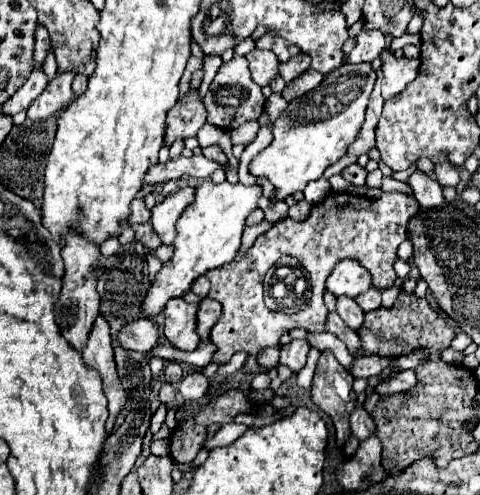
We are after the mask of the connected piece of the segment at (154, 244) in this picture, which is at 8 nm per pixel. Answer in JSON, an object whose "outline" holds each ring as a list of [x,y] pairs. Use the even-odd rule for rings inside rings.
{"outline":[[[150,222],[136,224],[136,226],[132,226],[132,228],[134,228],[134,232],[136,232],[136,240],[142,242],[148,250],[154,250],[154,248],[158,248],[158,246],[162,244],[162,242],[160,242],[160,236],[154,232],[154,228],[152,228]]]}

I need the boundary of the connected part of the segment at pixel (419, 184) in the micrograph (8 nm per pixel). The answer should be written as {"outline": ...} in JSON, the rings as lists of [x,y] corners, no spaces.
{"outline":[[[416,170],[406,182],[412,186],[414,198],[418,200],[418,204],[442,204],[444,202],[440,184],[436,184],[436,180],[432,180],[428,174],[422,174]]]}

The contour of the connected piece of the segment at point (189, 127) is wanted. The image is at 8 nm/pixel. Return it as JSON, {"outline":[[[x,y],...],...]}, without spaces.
{"outline":[[[188,94],[176,102],[176,106],[168,112],[166,118],[166,144],[174,144],[176,140],[186,140],[196,136],[196,132],[204,126],[204,104],[196,94]]]}

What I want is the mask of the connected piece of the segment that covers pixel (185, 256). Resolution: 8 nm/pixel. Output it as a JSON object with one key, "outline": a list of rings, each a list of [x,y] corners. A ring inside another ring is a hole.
{"outline":[[[206,178],[200,186],[196,186],[196,200],[184,210],[176,224],[178,236],[174,240],[174,256],[162,266],[154,286],[144,298],[144,316],[160,314],[166,300],[182,296],[190,288],[190,284],[206,270],[220,268],[222,264],[234,260],[236,252],[240,250],[240,238],[246,226],[246,218],[258,208],[260,196],[260,184],[244,186],[240,182],[230,184],[228,180],[222,184],[214,184],[210,178]]]}

